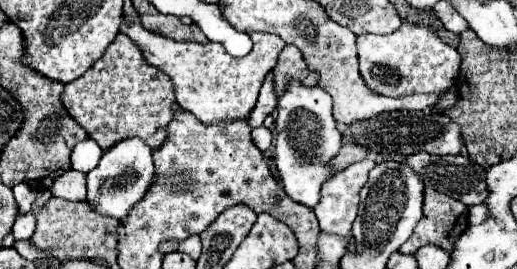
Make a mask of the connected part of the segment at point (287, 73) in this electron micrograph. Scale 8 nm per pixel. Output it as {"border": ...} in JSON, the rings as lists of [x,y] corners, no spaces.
{"border":[[[285,45],[285,49],[279,55],[279,63],[273,69],[275,73],[275,87],[277,87],[277,95],[283,93],[285,89],[285,81],[287,77],[295,77],[299,81],[303,81],[305,85],[317,85],[317,73],[309,71],[301,51],[293,45]]]}

